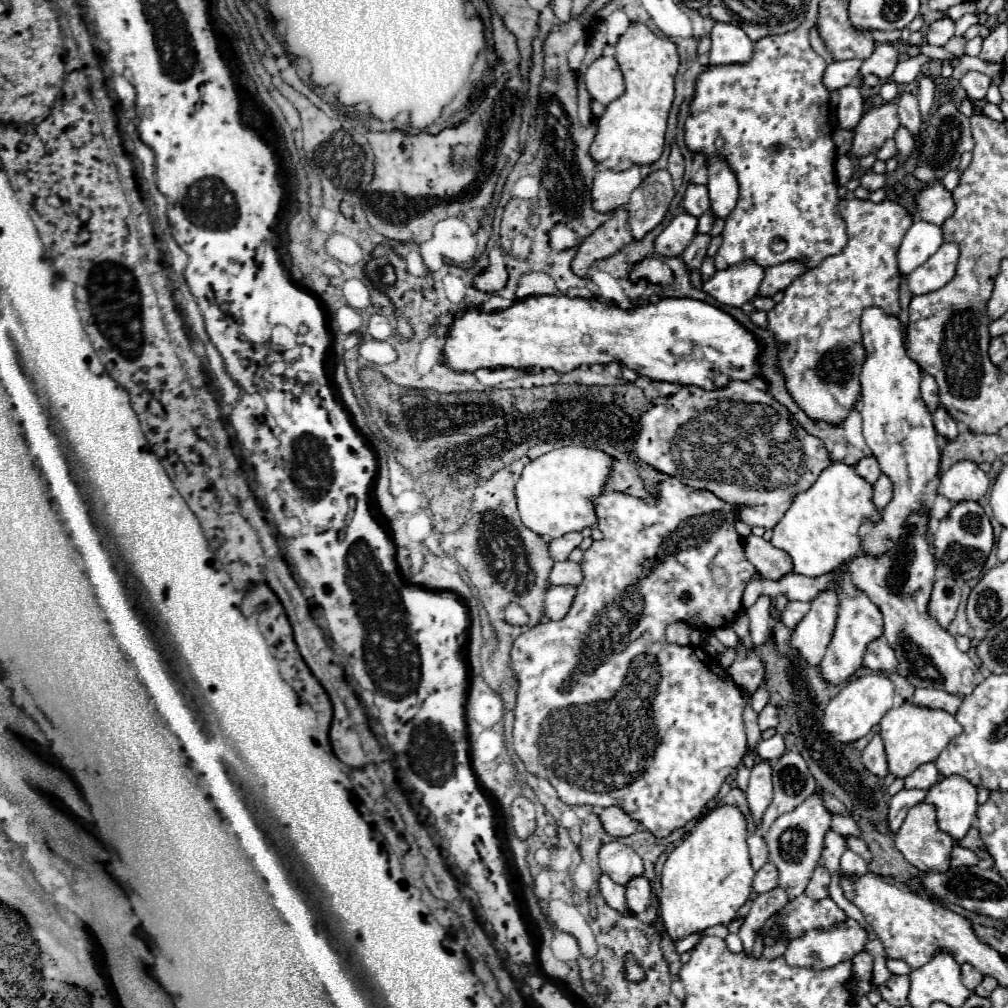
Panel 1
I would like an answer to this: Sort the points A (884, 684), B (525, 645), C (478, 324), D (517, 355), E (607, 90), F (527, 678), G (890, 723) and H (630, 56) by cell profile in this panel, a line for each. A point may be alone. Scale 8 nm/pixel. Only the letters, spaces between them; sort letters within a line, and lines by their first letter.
A
B F
C D
E
G
H

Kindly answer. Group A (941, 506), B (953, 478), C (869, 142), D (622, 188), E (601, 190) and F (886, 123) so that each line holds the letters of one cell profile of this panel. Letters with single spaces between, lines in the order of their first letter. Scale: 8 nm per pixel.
A
B
C F
D E

